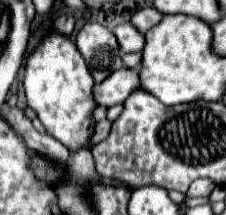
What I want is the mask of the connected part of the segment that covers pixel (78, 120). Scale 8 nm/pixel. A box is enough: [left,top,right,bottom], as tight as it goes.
[24,33,98,151]

